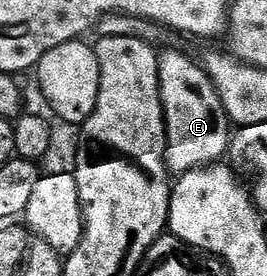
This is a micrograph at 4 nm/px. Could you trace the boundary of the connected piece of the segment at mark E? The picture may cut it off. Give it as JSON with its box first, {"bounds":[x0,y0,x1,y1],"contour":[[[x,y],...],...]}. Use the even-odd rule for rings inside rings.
{"bounds":[159,50,233,176],"contour":[[[179,50],[159,54],[159,95],[163,101],[163,123],[167,126],[167,168],[172,175],[182,176],[190,170],[213,166],[228,153],[233,137],[233,123],[221,104],[221,96],[211,83],[211,77],[198,61]]]}

